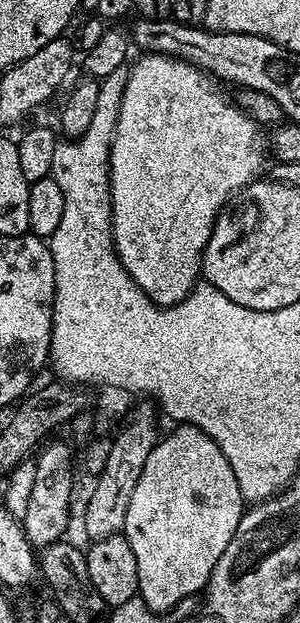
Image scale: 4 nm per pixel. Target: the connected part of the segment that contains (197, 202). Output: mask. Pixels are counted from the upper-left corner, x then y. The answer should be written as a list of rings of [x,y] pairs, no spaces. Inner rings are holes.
[[[145,53],[143,55],[137,56],[137,61],[131,62],[130,68],[128,69],[128,78],[126,79],[126,87],[122,91],[122,99],[120,100],[120,118],[116,121],[116,130],[112,132],[112,146],[108,152],[108,182],[110,183],[110,199],[112,200],[112,245],[116,249],[116,257],[122,263],[122,267],[132,278],[134,283],[141,289],[142,292],[150,298],[150,300],[155,303],[155,305],[161,307],[167,307],[169,305],[177,305],[182,299],[186,299],[188,294],[196,288],[198,282],[202,277],[202,266],[204,264],[204,249],[208,246],[208,240],[210,235],[214,231],[216,226],[216,219],[220,216],[222,210],[235,198],[236,194],[240,190],[250,184],[251,181],[257,180],[265,172],[264,169],[264,141],[260,138],[260,132],[262,132],[261,126],[256,123],[254,118],[252,118],[248,113],[236,105],[235,100],[231,96],[219,93],[216,90],[216,85],[218,86],[217,78],[207,74],[204,70],[199,69],[196,65],[191,65],[189,61],[180,61],[177,57],[167,57],[166,55],[158,55],[157,53]]]

